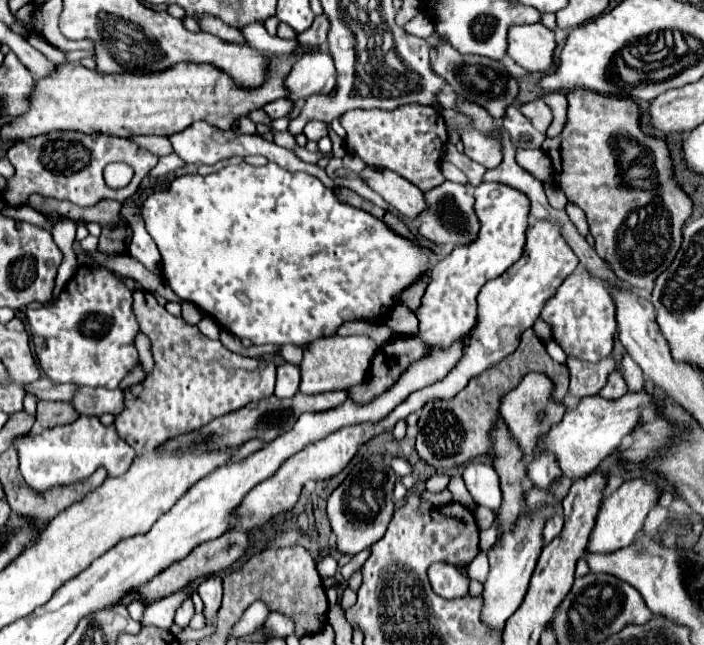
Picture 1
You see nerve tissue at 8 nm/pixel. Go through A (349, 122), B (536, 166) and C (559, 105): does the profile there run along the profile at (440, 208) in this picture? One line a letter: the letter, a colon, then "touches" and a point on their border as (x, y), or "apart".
A: touches (434, 186)
B: apart
C: apart

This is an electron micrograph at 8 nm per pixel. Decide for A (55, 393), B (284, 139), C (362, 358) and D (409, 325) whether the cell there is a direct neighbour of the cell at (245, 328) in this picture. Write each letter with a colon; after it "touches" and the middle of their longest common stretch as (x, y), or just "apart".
A: apart
B: apart
C: touches (319, 338)
D: touches (389, 311)

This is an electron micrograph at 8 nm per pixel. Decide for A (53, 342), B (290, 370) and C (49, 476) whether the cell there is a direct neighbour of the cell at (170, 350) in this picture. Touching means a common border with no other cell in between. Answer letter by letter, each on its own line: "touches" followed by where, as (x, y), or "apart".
A: touches (132, 313)
B: touches (275, 381)
C: touches (124, 439)

